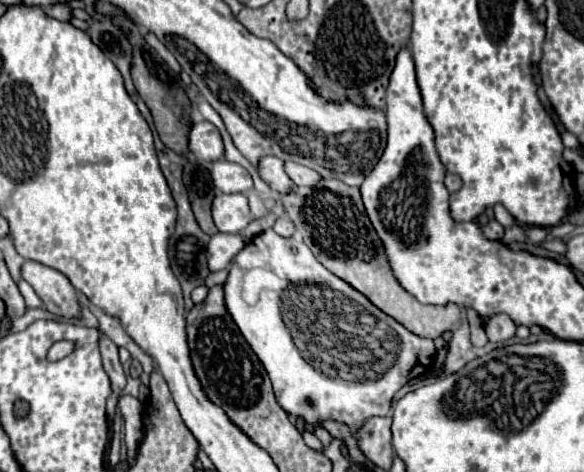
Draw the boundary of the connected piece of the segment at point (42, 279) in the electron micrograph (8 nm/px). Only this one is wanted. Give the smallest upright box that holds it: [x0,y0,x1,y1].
[20,261,80,317]

